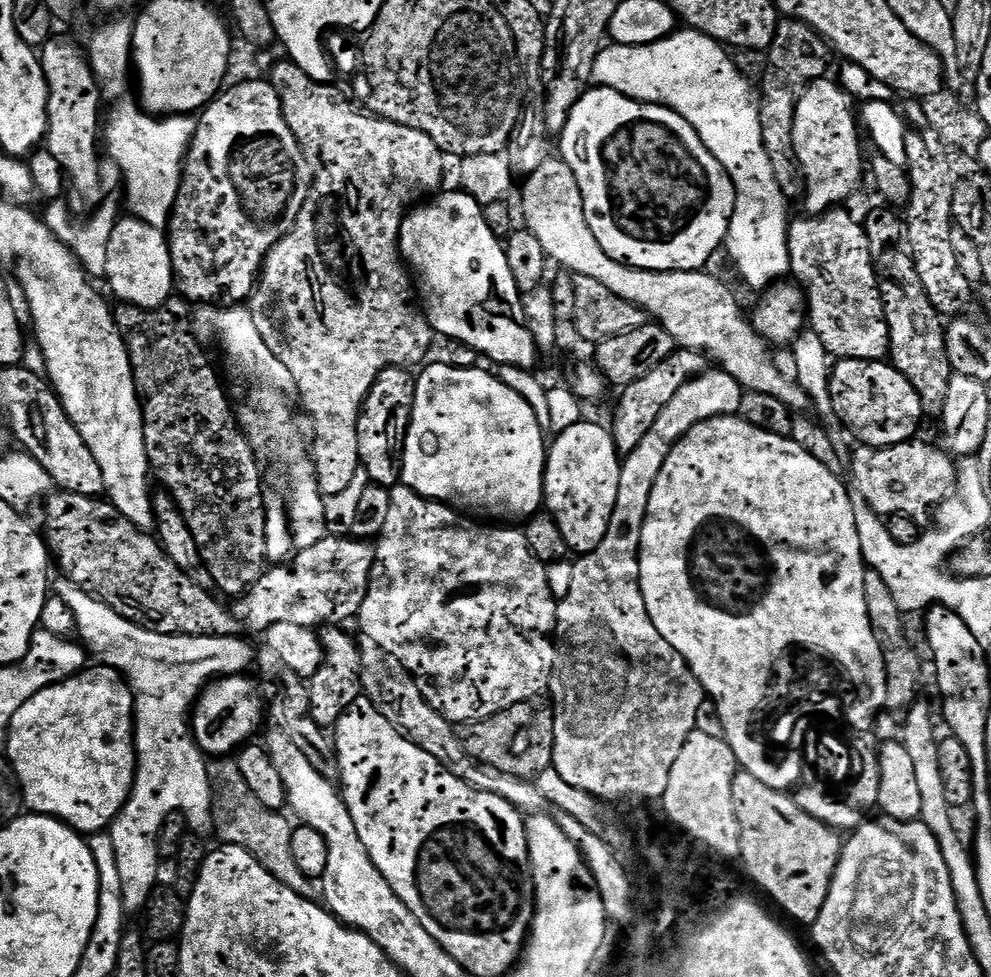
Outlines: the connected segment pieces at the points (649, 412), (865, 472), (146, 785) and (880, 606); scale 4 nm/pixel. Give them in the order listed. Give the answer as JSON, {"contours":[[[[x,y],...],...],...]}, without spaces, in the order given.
{"contours":[[[[677,347],[676,351],[670,354],[670,358],[666,358],[666,362],[654,366],[654,370],[650,370],[650,374],[638,378],[638,382],[630,382],[630,386],[623,388],[619,393],[620,401],[617,402],[616,409],[612,412],[612,424],[610,423],[610,431],[621,457],[632,453],[634,446],[639,446],[642,438],[646,438],[650,426],[654,426],[658,414],[662,414],[662,410],[666,410],[670,398],[674,398],[674,394],[678,394],[678,390],[682,390],[682,386],[686,386],[686,382],[700,376],[705,370],[704,353]]],[[[913,438],[889,448],[860,446],[855,449],[850,465],[851,483],[854,488],[856,483],[859,499],[865,500],[877,516],[904,515],[924,526],[929,523],[930,513],[955,492],[957,465],[943,447],[935,448],[920,439]]],[[[63,578],[57,580],[55,595],[70,606],[83,647],[91,655],[93,652],[103,667],[119,672],[132,689],[136,777],[130,798],[112,821],[110,831],[114,838],[119,877],[122,878],[124,907],[129,913],[139,908],[141,911],[147,905],[152,889],[157,887],[158,866],[162,861],[156,839],[164,819],[180,813],[195,835],[208,838],[214,832],[208,760],[192,735],[192,703],[199,698],[200,691],[217,678],[247,673],[247,668],[253,667],[257,649],[248,645],[243,635],[167,636],[151,632],[122,618],[122,614],[74,582]]],[[[865,571],[864,577],[866,578],[866,606],[870,614],[872,629],[884,655],[884,665],[888,675],[884,708],[887,711],[903,713],[917,703],[916,691],[920,688],[922,661],[919,653],[907,638],[900,607],[894,602],[894,594],[890,594],[890,586],[886,586],[886,582],[882,582],[882,577],[877,572]]]]}

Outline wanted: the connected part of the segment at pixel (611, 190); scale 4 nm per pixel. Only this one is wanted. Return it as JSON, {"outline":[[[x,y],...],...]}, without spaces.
{"outline":[[[599,86],[589,87],[584,93],[584,97],[576,103],[574,110],[570,110],[570,118],[566,122],[564,131],[559,133],[560,152],[565,164],[574,170],[574,178],[578,178],[578,190],[582,190],[582,206],[586,214],[586,222],[590,222],[590,230],[594,238],[598,238],[598,246],[610,254],[618,262],[628,264],[632,268],[641,268],[651,272],[699,272],[705,267],[704,264],[716,251],[725,247],[728,239],[728,227],[730,218],[734,214],[736,205],[736,188],[732,185],[732,180],[728,176],[728,171],[710,154],[710,150],[702,142],[698,130],[682,118],[674,110],[670,110],[661,104],[644,104],[640,100],[635,100],[629,96],[618,94],[618,90],[610,90]]]}

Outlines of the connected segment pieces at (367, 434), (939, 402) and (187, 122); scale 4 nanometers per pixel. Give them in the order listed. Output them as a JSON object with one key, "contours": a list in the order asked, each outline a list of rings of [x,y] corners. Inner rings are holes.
{"contours":[[[[387,368],[378,374],[364,408],[358,418],[358,454],[360,466],[366,470],[371,483],[389,490],[401,483],[404,475],[404,443],[412,421],[416,376],[407,368]]],[[[889,251],[879,269],[878,279],[890,330],[890,363],[907,378],[914,390],[918,390],[925,417],[943,417],[946,393],[950,390],[950,378],[954,374],[946,354],[945,321],[930,302],[930,298],[926,298],[922,278],[918,278],[918,270],[907,251]]],[[[121,98],[111,105],[112,113],[107,113],[106,127],[102,136],[106,141],[106,152],[112,155],[120,176],[124,179],[124,200],[135,219],[146,222],[150,226],[164,230],[168,226],[168,218],[178,198],[180,181],[184,175],[184,160],[188,157],[188,149],[192,146],[192,137],[196,134],[197,121],[188,114],[168,114],[161,118],[145,110],[135,99]]]]}

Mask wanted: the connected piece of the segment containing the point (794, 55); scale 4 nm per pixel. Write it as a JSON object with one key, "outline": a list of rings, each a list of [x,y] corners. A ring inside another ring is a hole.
{"outline":[[[791,18],[781,19],[777,23],[774,42],[766,50],[766,56],[772,63],[772,73],[764,80],[764,100],[762,96],[759,101],[762,140],[766,152],[770,154],[770,164],[774,166],[778,186],[792,202],[799,201],[805,190],[798,154],[794,150],[794,118],[800,98],[796,94],[788,96],[788,92],[795,93],[807,88],[816,80],[825,79],[832,68],[828,52],[830,53],[830,45],[824,37],[817,34],[809,24]]]}

